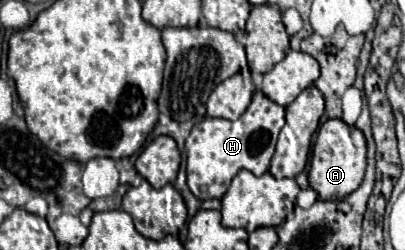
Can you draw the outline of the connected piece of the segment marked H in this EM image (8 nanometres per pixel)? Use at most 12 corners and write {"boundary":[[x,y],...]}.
{"boundary":[[256,90],[234,122],[186,138],[188,188],[222,198],[240,170],[268,172],[284,108]]}

